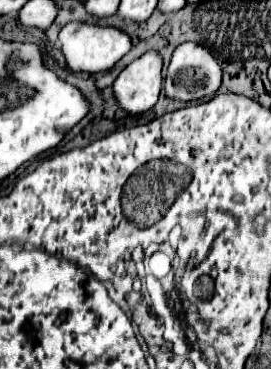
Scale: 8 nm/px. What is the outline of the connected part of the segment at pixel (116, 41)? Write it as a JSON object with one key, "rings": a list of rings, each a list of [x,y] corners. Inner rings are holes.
{"rings":[[[72,21],[72,23],[64,25],[60,35],[58,35],[58,41],[60,41],[62,55],[66,59],[66,67],[72,73],[102,73],[102,71],[110,71],[132,47],[130,37],[126,33],[122,33],[120,29],[100,27],[100,25],[80,23],[80,21]]]}

